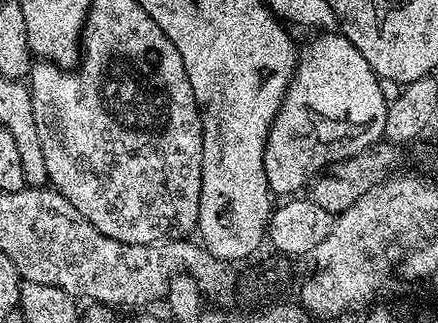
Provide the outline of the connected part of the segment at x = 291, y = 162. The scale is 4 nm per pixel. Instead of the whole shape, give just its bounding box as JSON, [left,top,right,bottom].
[263,35,389,197]

